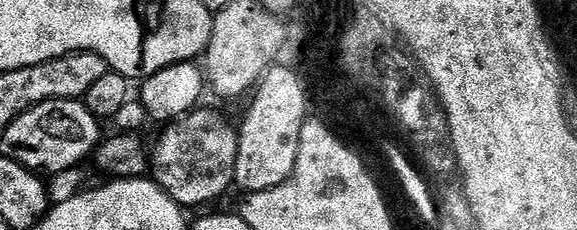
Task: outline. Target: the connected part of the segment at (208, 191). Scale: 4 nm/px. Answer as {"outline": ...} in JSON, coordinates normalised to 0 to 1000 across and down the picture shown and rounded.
{"outline":[[[357,461],[319,500],[312,522],[295,535],[293,557],[267,622],[262,643],[262,778],[265,796],[289,839],[296,865],[314,891],[315,909],[341,904],[347,887],[362,887],[376,870],[399,813],[406,813],[407,704],[411,700],[411,583],[404,557],[376,487],[367,487]]]}

